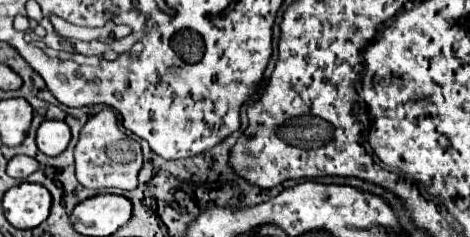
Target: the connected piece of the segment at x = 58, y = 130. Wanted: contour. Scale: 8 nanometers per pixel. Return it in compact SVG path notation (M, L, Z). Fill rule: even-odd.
M44 120L36 134L36 146L46 156L58 156L70 142L70 128L60 120Z

